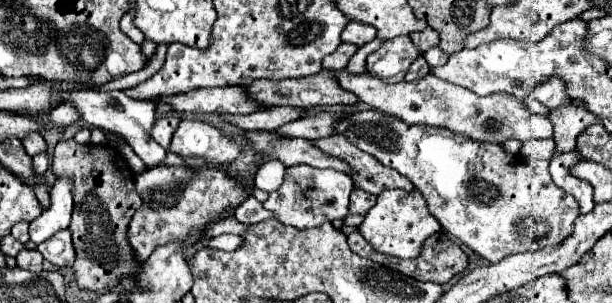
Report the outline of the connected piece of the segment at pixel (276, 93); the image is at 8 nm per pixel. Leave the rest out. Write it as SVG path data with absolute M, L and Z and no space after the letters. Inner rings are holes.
M322 69L316 75L304 77L304 79L282 79L282 81L270 81L270 79L258 79L256 83L252 83L252 87L246 87L248 95L252 99L256 99L258 103L264 103L266 107L280 107L280 105L292 105L292 107L314 107L314 105L336 105L336 103L344 103L344 105L354 105L358 103L356 95L344 91L340 87L340 83L336 83L338 79L332 75L332 71Z

